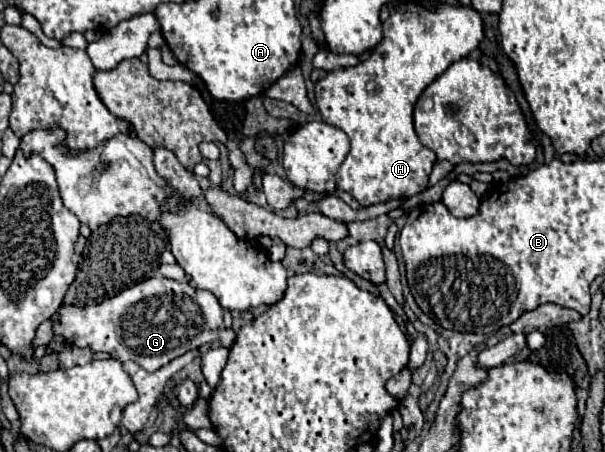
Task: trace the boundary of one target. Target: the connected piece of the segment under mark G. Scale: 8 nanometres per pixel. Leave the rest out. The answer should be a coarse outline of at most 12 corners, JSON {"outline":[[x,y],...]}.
{"outline":[[158,274],[54,332],[156,372],[218,338],[214,294]]}

